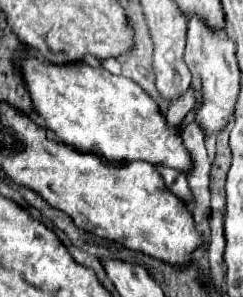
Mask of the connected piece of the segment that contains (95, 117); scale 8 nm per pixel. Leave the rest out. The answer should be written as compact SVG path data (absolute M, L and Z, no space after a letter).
M30 51L22 53L22 57L18 57L18 67L24 73L30 97L34 101L36 113L40 115L40 121L46 129L50 129L58 141L74 147L80 153L94 153L98 157L104 157L108 161L116 161L116 163L126 163L126 161L148 161L152 165L164 165L164 167L172 167L180 173L188 173L192 169L192 157L186 151L182 137L180 137L180 129L178 127L170 127L166 123L166 117L160 113L158 105L150 99L150 95L146 95L134 81L126 79L126 77L118 77L112 75L108 69L104 67L90 67L90 65L44 65L40 63L34 55L30 55Z

